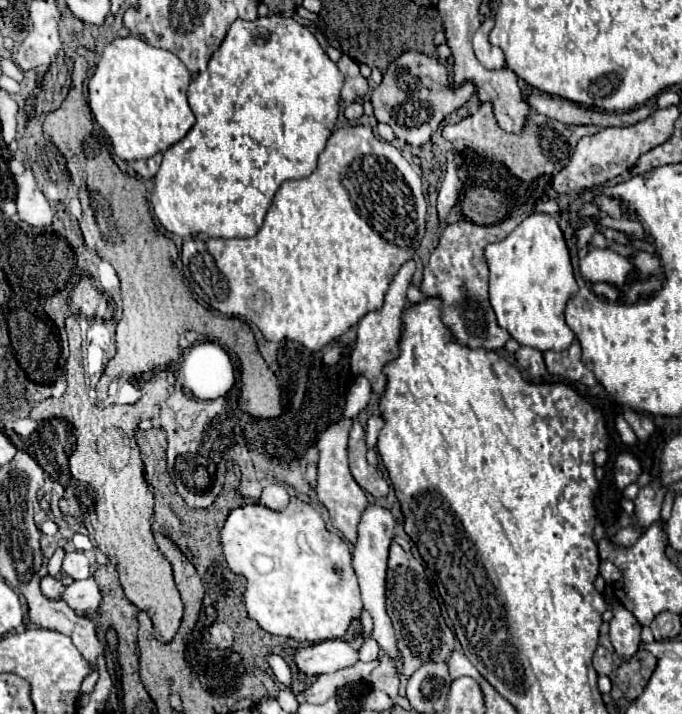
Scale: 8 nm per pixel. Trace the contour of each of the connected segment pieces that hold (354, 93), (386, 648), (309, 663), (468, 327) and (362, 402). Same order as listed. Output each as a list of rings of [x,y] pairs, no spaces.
[[[341,56],[341,60],[337,62],[337,66],[345,74],[345,86],[341,90],[341,98],[349,104],[349,102],[355,102],[357,98],[365,96],[365,92],[369,90],[369,84],[361,76],[357,62],[353,62],[349,56]]]
[[[375,504],[367,506],[367,510],[365,510],[365,514],[363,514],[363,518],[361,518],[359,526],[357,526],[357,542],[353,546],[353,570],[355,570],[357,578],[359,578],[363,608],[373,618],[373,638],[377,640],[383,654],[395,662],[397,678],[401,678],[403,676],[401,654],[399,654],[399,648],[397,648],[393,622],[391,622],[391,618],[387,614],[387,606],[385,606],[385,570],[387,570],[389,544],[393,540],[393,526],[395,526],[395,518],[391,516],[389,510],[385,510],[381,506],[375,506]]]
[[[325,640],[309,644],[307,648],[297,648],[293,652],[293,662],[299,668],[299,672],[307,676],[321,676],[321,674],[333,674],[341,668],[347,668],[355,664],[357,650],[351,648],[345,640]]]
[[[527,212],[521,216],[511,216],[493,226],[479,226],[469,220],[459,220],[443,230],[439,244],[435,246],[427,266],[423,268],[423,280],[419,288],[425,298],[441,300],[441,320],[451,330],[453,340],[457,344],[463,344],[471,350],[483,348],[497,352],[511,338],[509,332],[497,324],[495,312],[489,304],[489,294],[487,294],[489,268],[483,252],[487,244],[507,238],[527,216],[529,216]]]
[[[355,377],[346,392],[343,417],[353,419],[357,416],[367,406],[371,392],[371,385],[367,378]]]

